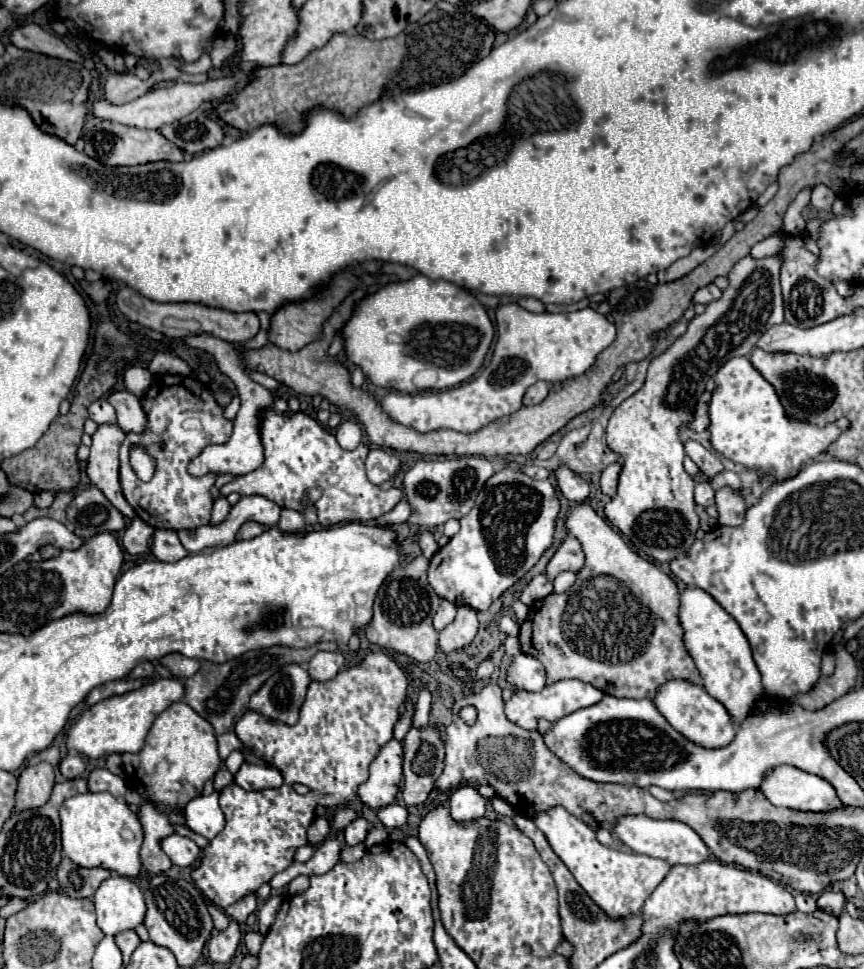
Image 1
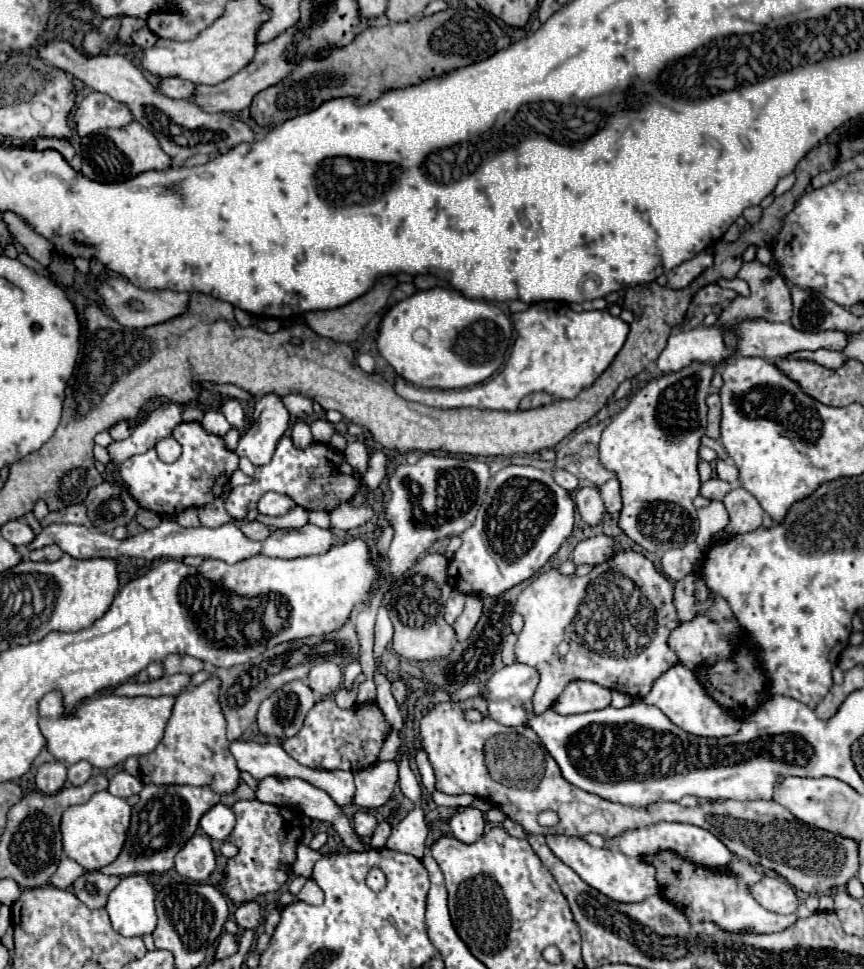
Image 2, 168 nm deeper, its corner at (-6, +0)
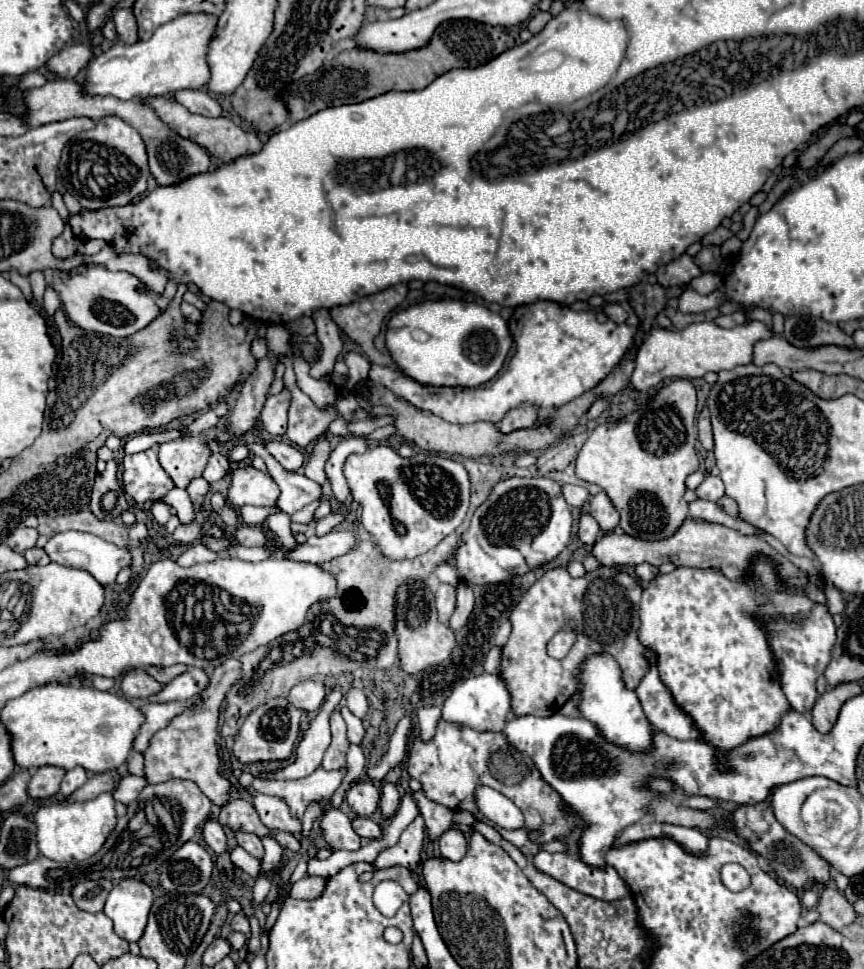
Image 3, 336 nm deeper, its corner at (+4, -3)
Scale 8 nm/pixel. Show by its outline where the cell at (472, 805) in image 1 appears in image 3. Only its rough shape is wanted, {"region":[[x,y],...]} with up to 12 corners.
{"region":[[456,827],[440,835],[442,857],[458,861],[468,841]]}

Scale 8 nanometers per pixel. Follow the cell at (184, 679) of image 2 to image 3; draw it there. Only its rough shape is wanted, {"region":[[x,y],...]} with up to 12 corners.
{"region":[[192,667],[150,695],[148,703],[188,701],[204,691],[208,675]]}

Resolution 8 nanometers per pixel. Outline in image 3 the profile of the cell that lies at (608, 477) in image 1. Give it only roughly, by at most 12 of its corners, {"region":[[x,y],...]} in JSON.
{"region":[[604,491],[590,499],[590,515],[602,531],[620,521],[618,511]]}

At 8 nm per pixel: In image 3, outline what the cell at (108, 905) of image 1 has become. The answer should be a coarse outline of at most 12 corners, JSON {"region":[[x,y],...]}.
{"region":[[122,879],[104,915],[114,933],[138,941],[152,907],[152,889]]}

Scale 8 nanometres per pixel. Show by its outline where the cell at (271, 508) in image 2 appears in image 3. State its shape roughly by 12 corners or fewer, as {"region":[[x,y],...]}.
{"region":[[250,445],[278,483],[276,507],[288,515],[322,495],[302,473],[286,471],[264,447]]}

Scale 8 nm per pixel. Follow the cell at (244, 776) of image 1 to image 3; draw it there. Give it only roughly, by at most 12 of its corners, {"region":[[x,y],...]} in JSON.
{"region":[[328,809],[320,819],[322,837],[332,849],[358,851],[362,839],[350,817]]}

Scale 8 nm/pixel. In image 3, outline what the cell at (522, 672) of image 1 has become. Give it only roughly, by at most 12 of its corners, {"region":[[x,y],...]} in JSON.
{"region":[[500,675],[462,681],[442,717],[502,731],[510,691]]}

